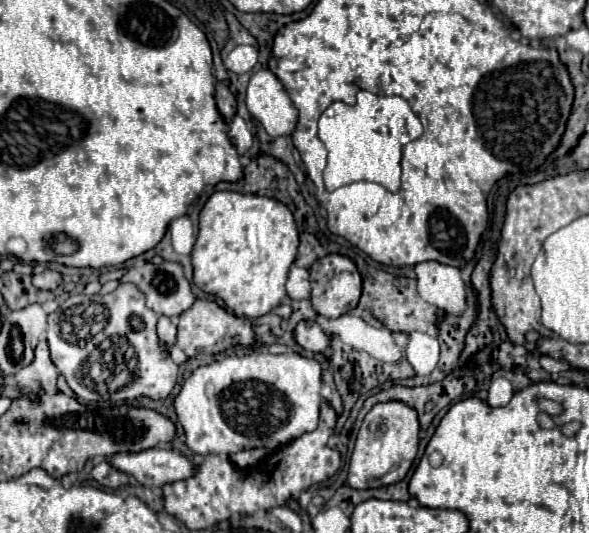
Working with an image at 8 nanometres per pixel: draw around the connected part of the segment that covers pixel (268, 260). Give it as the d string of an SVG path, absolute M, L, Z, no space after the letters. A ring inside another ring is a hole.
M215 191L199 213L199 235L191 251L195 285L225 301L237 317L261 317L285 297L285 281L295 261L299 235L293 213L277 199Z

